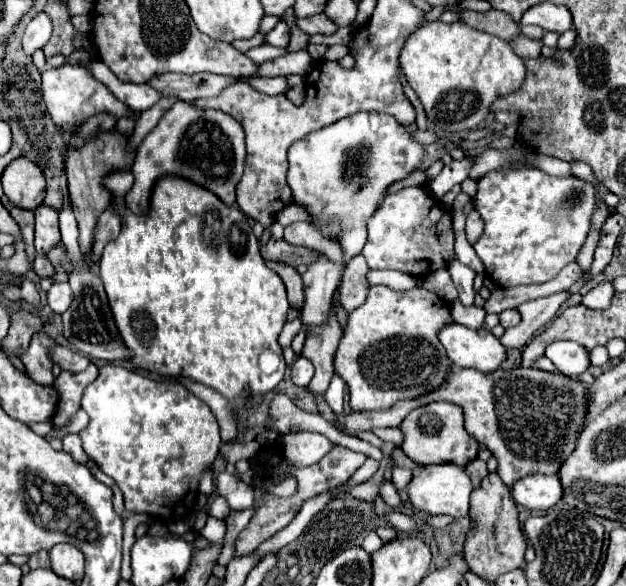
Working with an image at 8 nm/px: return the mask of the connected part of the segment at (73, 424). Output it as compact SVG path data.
M78 410L74 416L72 416L72 420L70 420L70 424L66 426L66 428L62 428L60 432L58 430L52 430L50 434L48 434L48 438L62 438L62 436L66 436L66 434L78 434L80 430L84 430L88 426L88 414L84 412L84 410Z

